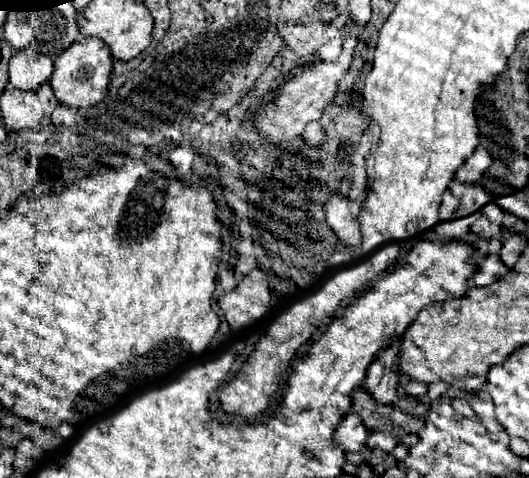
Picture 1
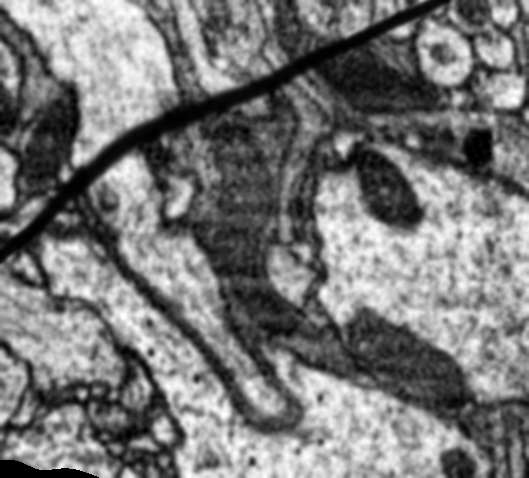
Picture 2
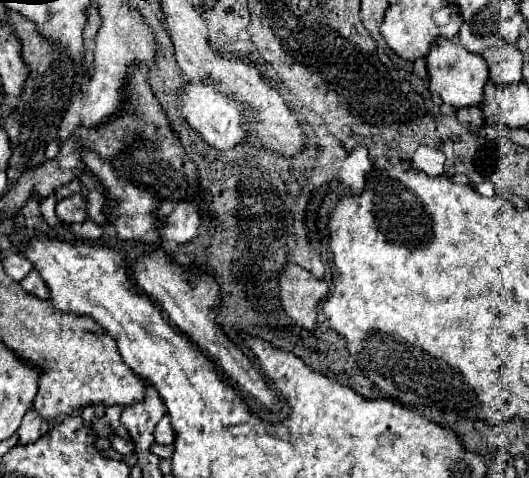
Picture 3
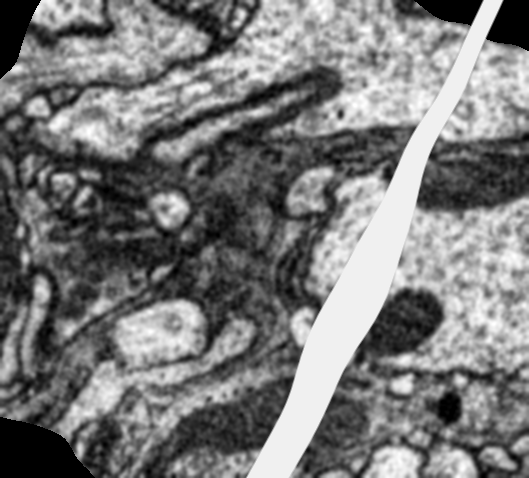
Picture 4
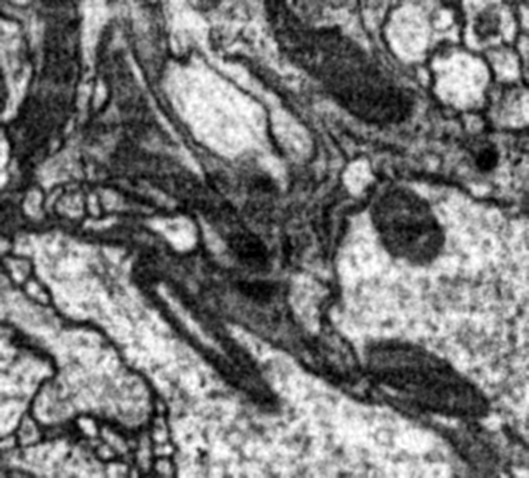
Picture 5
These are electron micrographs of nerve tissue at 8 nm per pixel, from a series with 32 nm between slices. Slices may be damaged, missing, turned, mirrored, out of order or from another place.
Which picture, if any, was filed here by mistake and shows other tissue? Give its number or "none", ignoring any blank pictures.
none

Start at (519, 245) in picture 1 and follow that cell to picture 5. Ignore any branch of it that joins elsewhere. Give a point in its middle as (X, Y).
(19, 269)

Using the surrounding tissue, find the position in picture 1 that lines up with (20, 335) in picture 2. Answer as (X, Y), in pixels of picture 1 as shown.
(498, 337)

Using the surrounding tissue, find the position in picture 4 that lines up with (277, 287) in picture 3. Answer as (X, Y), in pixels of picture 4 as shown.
(280, 191)

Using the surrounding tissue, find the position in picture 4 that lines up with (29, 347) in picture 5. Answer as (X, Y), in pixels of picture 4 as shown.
(79, 39)

